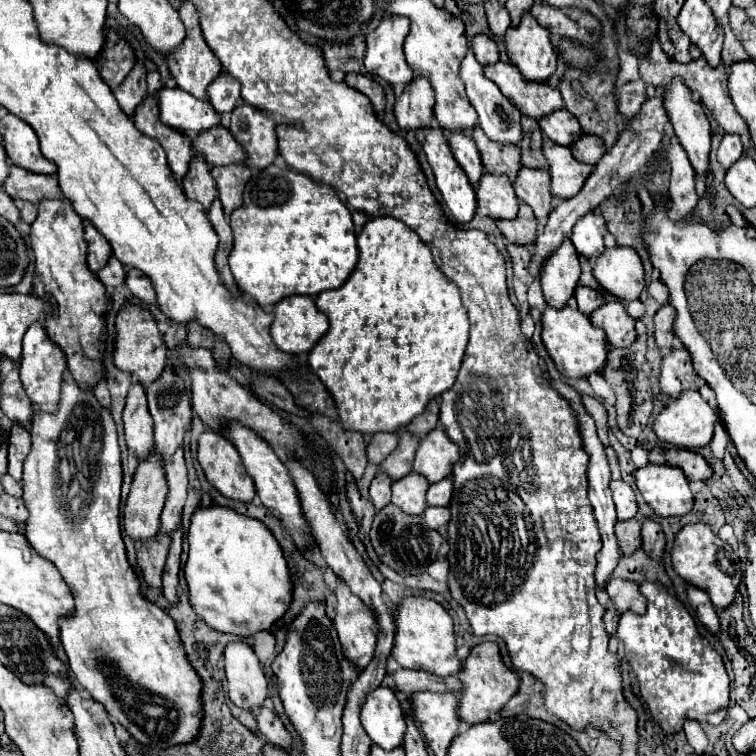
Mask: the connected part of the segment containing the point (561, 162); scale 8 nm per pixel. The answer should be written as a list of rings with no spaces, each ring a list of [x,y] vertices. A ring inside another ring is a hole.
[[[544,138],[542,152],[548,160],[552,196],[560,196],[560,198],[576,196],[580,192],[580,188],[584,186],[586,176],[590,176],[592,166],[576,162],[570,148],[558,146],[548,138]]]

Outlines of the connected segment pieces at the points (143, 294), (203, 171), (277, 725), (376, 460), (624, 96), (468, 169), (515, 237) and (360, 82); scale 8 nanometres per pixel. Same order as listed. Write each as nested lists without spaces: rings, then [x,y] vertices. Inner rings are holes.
[[[130,270],[128,272],[128,280],[126,286],[130,288],[130,292],[140,298],[144,304],[156,304],[156,292],[152,288],[152,282],[148,276],[144,276],[144,272],[140,270]]]
[[[194,156],[190,162],[190,172],[182,180],[182,188],[188,200],[198,200],[204,206],[204,212],[212,206],[212,202],[220,196],[218,186],[210,176],[208,164],[200,160],[200,156]]]
[[[262,706],[260,712],[256,714],[256,722],[258,722],[258,730],[268,738],[268,742],[272,742],[280,748],[288,748],[292,744],[292,738],[286,732],[284,724],[280,722],[280,718],[270,708]]]
[[[394,432],[394,434],[376,434],[376,436],[372,436],[372,440],[370,440],[370,444],[368,444],[368,460],[372,462],[372,464],[382,464],[382,460],[394,450],[398,446],[398,434]]]
[[[636,80],[636,82],[628,82],[620,88],[616,88],[616,104],[618,104],[618,112],[622,116],[626,116],[628,120],[636,118],[642,104],[648,100],[646,96],[646,84],[644,80]]]
[[[444,130],[444,134],[448,136],[448,144],[450,144],[450,150],[452,150],[456,162],[462,166],[468,180],[472,184],[476,184],[476,180],[482,174],[482,162],[480,162],[480,154],[478,154],[474,140],[470,136],[466,136],[464,132]]]
[[[520,202],[520,210],[518,210],[516,218],[496,220],[496,226],[512,244],[526,244],[526,242],[536,240],[538,222],[534,218],[532,208],[528,208],[528,204],[524,204],[524,202]]]
[[[350,72],[350,74],[346,74],[346,84],[352,86],[352,88],[356,88],[356,90],[360,90],[364,96],[368,96],[370,102],[372,102],[372,106],[374,106],[374,112],[378,116],[382,116],[386,98],[384,98],[382,86],[376,80],[372,80],[372,78],[364,76],[364,74],[358,74],[358,72]]]

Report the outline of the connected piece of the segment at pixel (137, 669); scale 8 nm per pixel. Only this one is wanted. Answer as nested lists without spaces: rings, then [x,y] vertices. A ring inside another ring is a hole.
[[[64,378],[62,380],[62,394],[60,394],[60,402],[58,402],[58,410],[56,412],[42,412],[42,410],[34,410],[32,420],[30,420],[30,436],[32,436],[32,450],[24,460],[24,480],[22,480],[22,488],[24,488],[24,502],[26,508],[30,512],[22,534],[26,536],[26,540],[32,544],[32,548],[48,558],[58,572],[62,574],[64,582],[68,584],[72,596],[74,596],[74,612],[72,616],[62,616],[60,622],[60,640],[62,646],[66,650],[68,662],[70,662],[70,670],[76,674],[76,680],[90,692],[90,696],[100,702],[106,712],[110,714],[110,718],[114,722],[120,722],[132,738],[136,738],[138,742],[142,742],[144,746],[152,746],[152,748],[168,748],[174,744],[186,744],[188,740],[192,740],[192,736],[196,736],[196,728],[200,728],[200,678],[196,676],[194,668],[186,662],[186,654],[176,630],[174,620],[158,606],[150,604],[146,598],[140,596],[140,582],[134,574],[134,570],[130,568],[128,560],[126,560],[126,550],[124,550],[124,542],[122,542],[122,534],[120,534],[120,486],[122,486],[122,466],[120,466],[120,448],[118,448],[118,434],[116,434],[116,424],[112,420],[112,414],[108,412],[108,408],[100,406],[98,398],[94,396],[92,388],[80,388],[78,382]]]

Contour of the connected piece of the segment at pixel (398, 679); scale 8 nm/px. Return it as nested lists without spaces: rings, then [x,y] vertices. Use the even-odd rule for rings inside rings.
[[[392,670],[388,676],[394,680],[394,690],[404,692],[404,694],[414,694],[420,690],[432,690],[432,692],[460,692],[462,684],[456,676],[452,678],[442,678],[434,676],[428,672],[418,672],[418,670]]]

